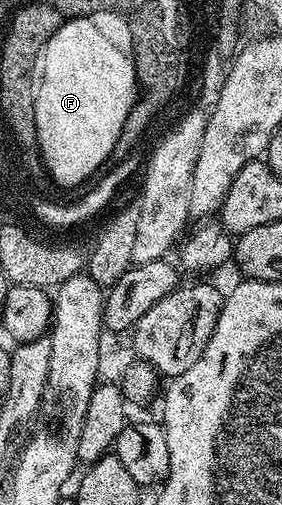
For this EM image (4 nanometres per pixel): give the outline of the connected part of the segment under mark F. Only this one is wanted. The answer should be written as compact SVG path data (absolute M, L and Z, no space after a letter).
M78 17L72 18L68 23L61 24L55 31L55 35L51 35L51 39L45 44L45 52L43 54L43 64L39 69L39 80L35 85L37 98L34 103L34 123L37 128L37 147L41 163L46 174L53 176L53 181L57 185L81 185L101 164L109 161L112 148L115 147L116 140L119 139L120 132L123 131L124 120L127 119L128 112L131 111L136 99L139 96L139 86L136 78L136 67L132 56L124 48L108 42L102 37L97 37L95 28L91 27L83 19Z

